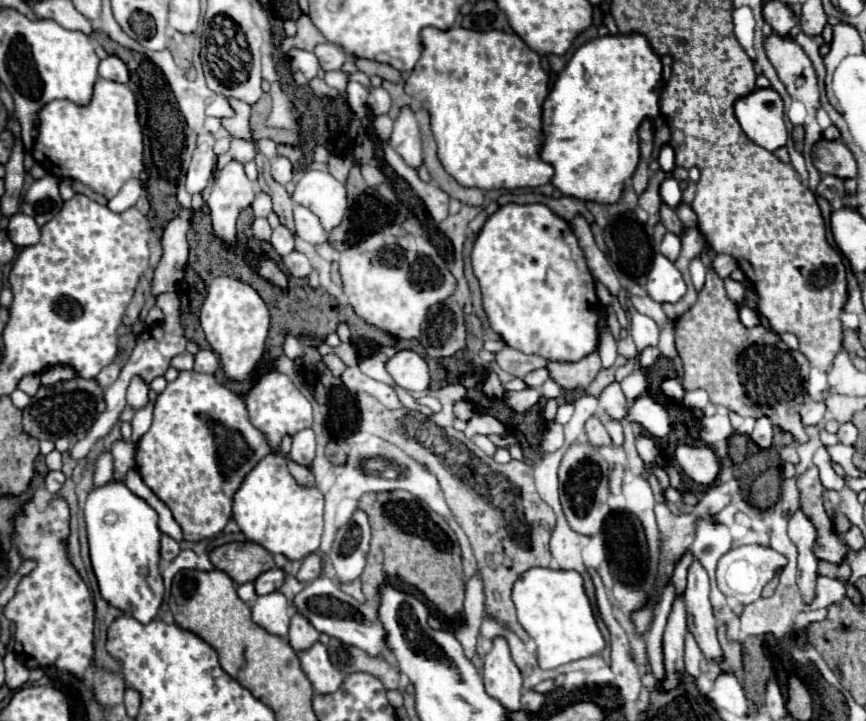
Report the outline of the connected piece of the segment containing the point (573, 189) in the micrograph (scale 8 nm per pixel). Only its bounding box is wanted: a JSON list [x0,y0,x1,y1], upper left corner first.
[542,35,660,203]

